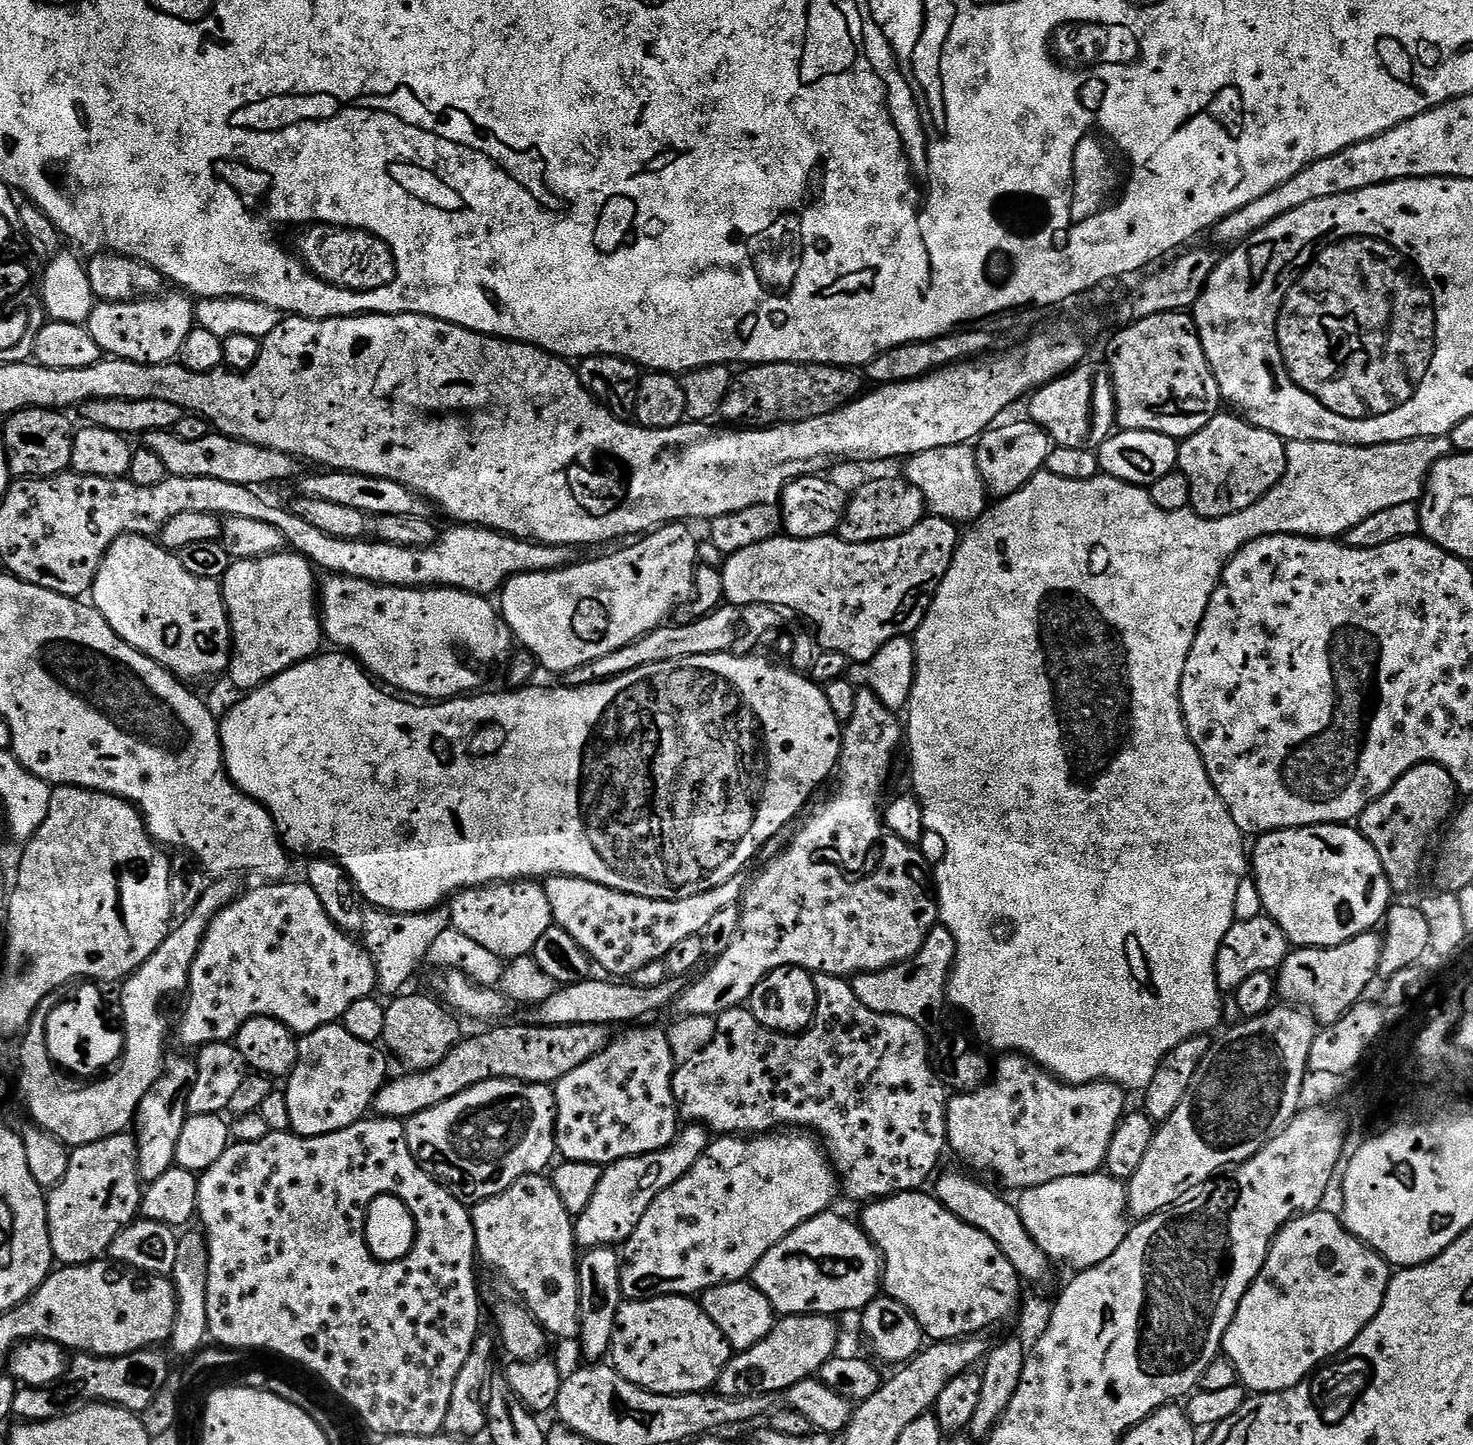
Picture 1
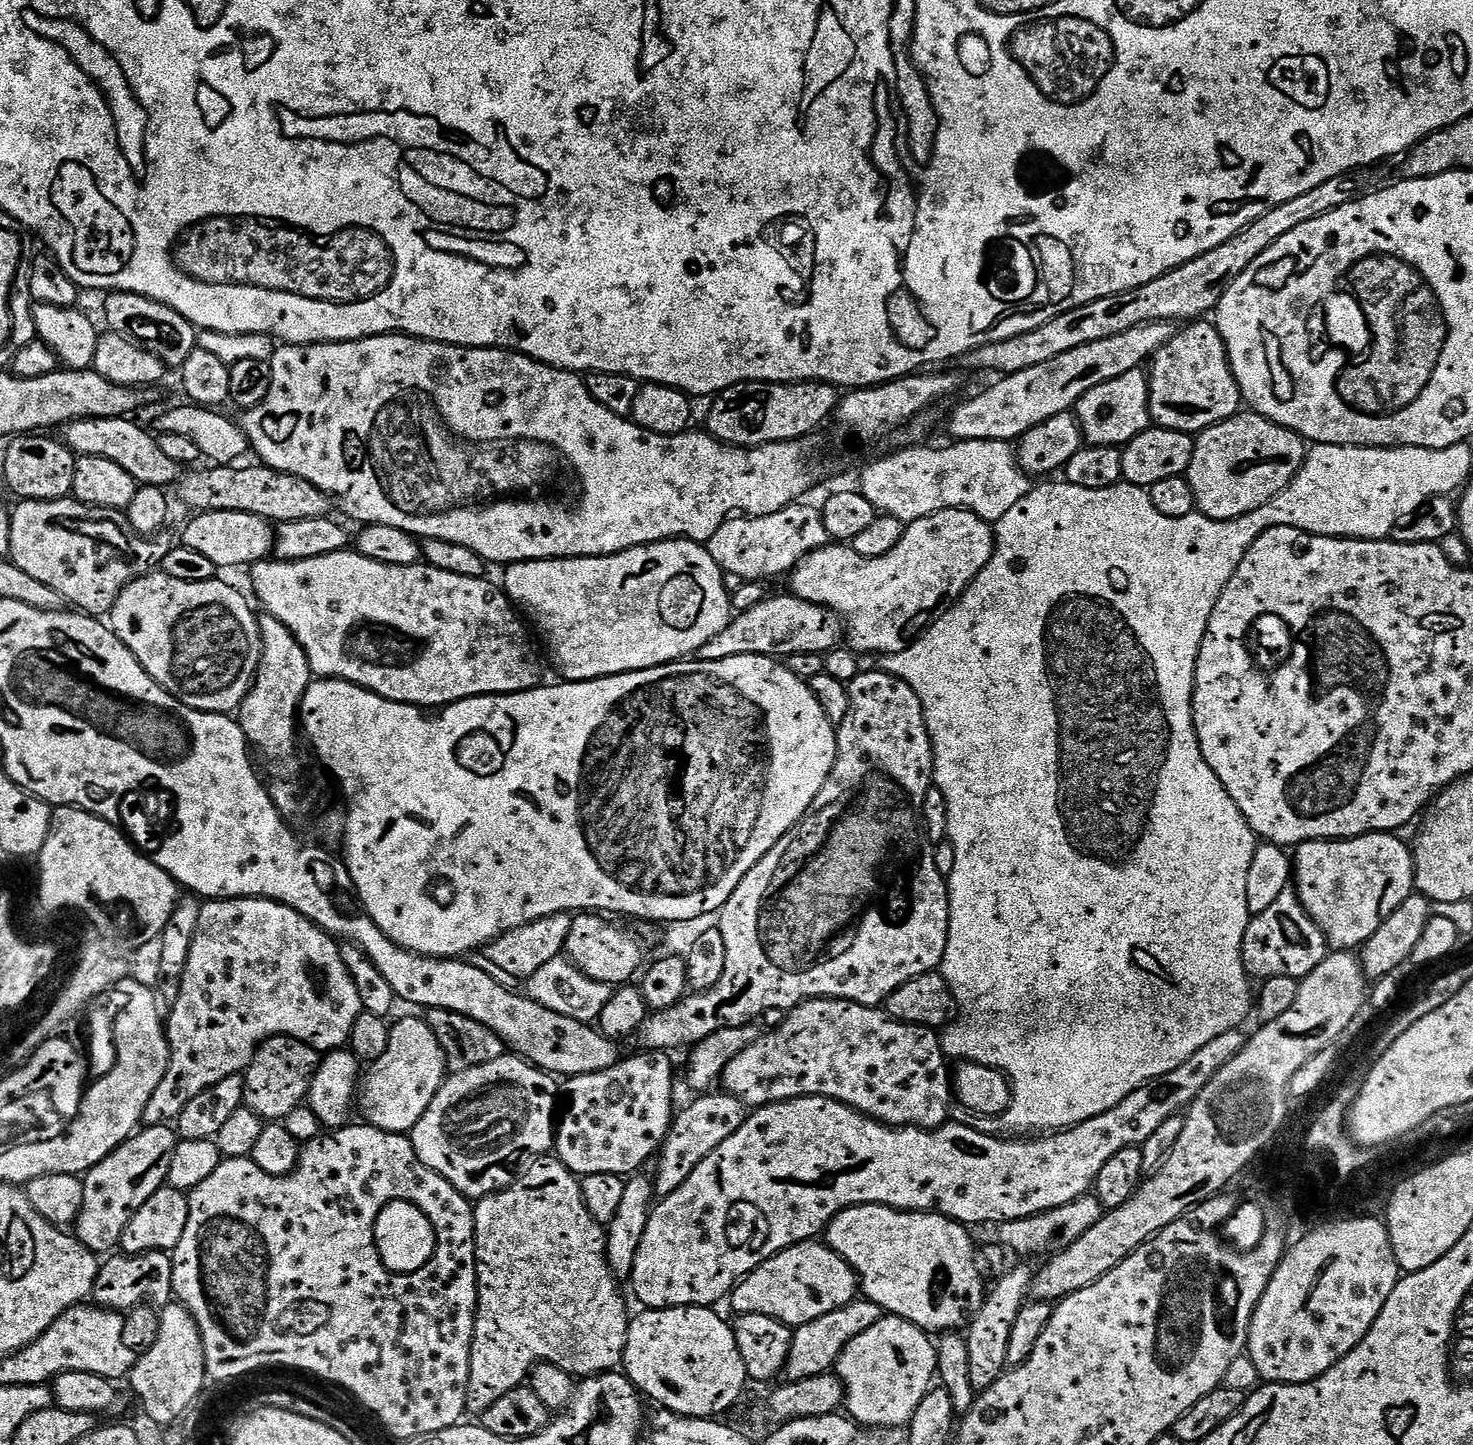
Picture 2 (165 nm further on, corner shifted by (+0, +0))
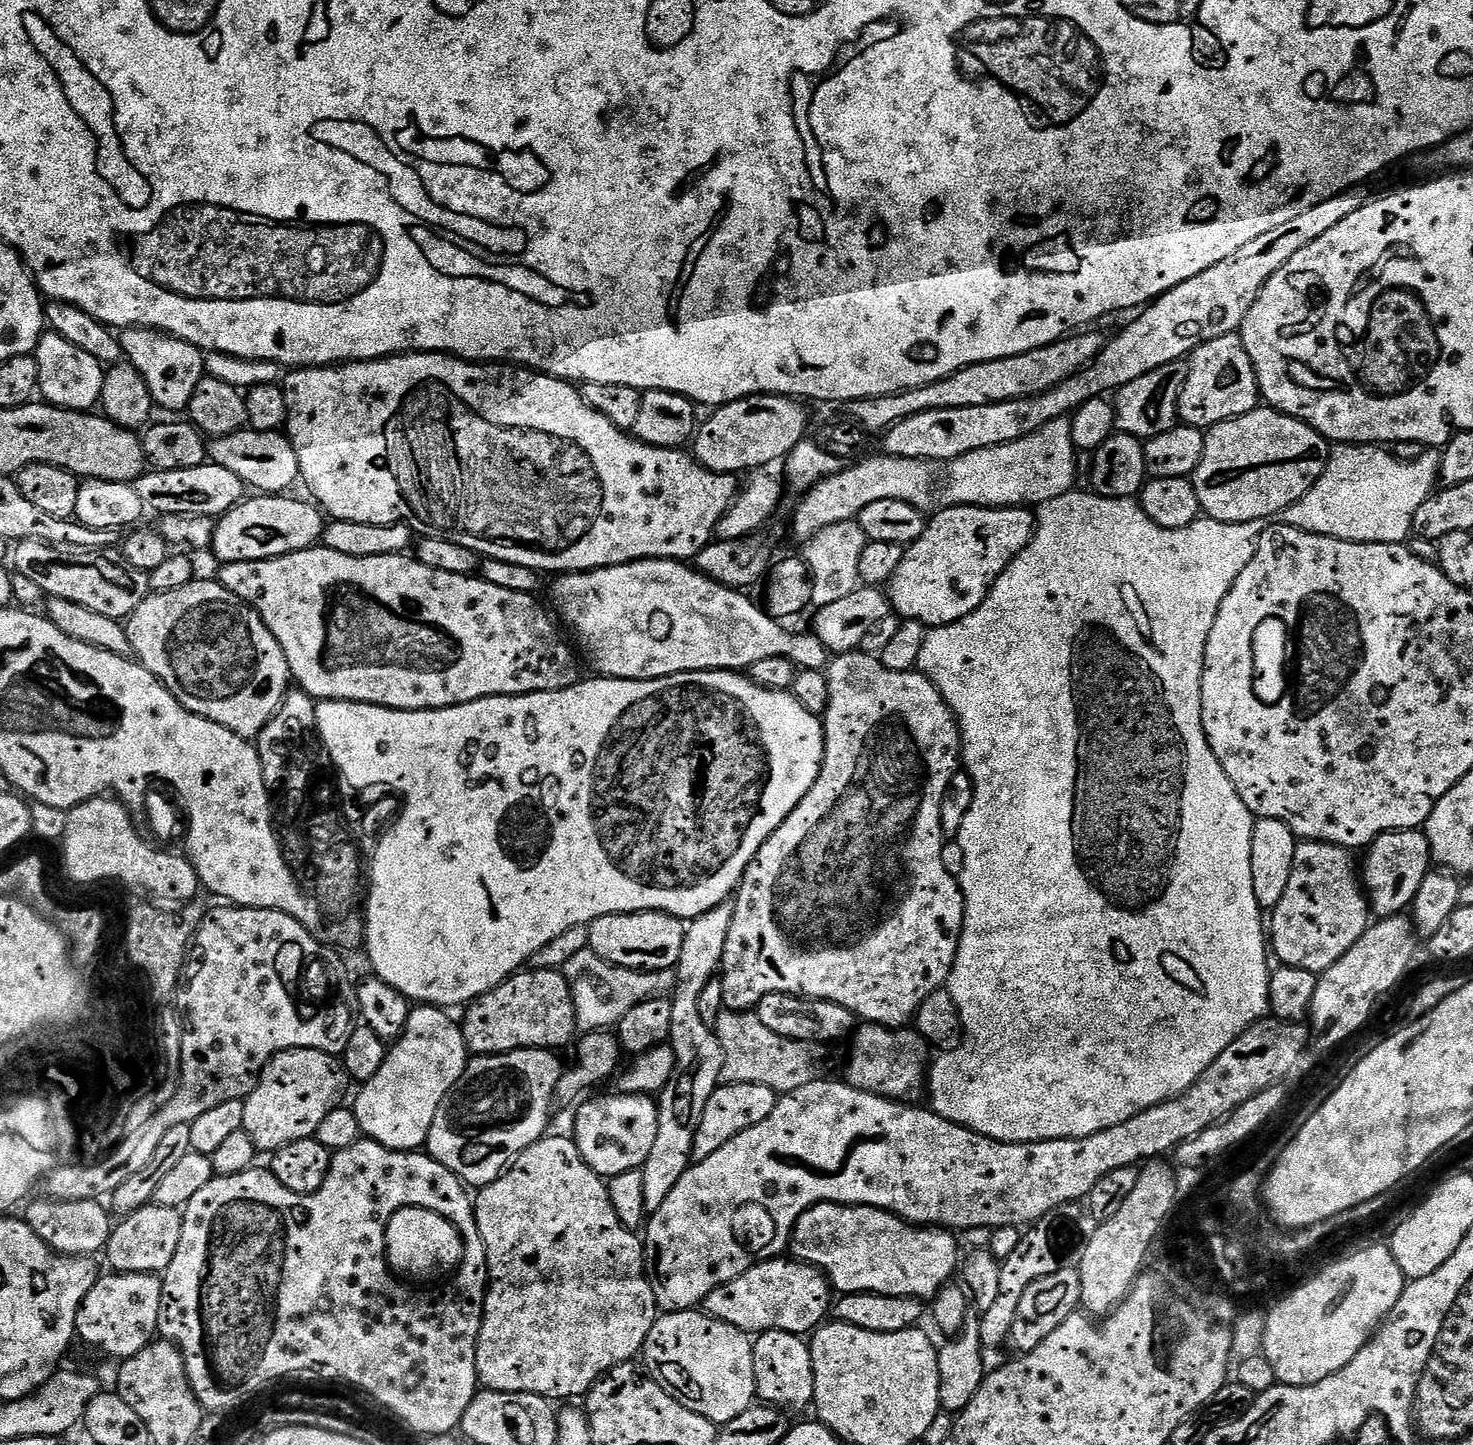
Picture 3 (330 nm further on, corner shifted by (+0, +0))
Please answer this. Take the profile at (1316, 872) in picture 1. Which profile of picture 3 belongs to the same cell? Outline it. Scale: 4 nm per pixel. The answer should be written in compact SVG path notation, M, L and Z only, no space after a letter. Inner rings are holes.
M1414 828L1384 832L1372 841L1366 855L1368 857L1362 860L1362 883L1371 911L1380 918L1401 915L1415 900L1426 874L1434 864L1427 836Z

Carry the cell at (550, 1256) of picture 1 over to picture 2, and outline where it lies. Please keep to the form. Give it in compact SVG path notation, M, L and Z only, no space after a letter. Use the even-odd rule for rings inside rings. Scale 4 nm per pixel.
M555 1155L539 1156L532 1161L508 1188L494 1192L491 1196L481 1196L475 1201L476 1213L476 1287L480 1290L480 1298L476 1306L476 1325L474 1326L474 1342L470 1354L470 1382L466 1390L466 1409L469 1413L482 1414L502 1398L510 1390L521 1387L527 1381L531 1371L537 1364L553 1364L566 1370L573 1378L599 1376L601 1372L611 1372L621 1367L624 1358L624 1347L628 1337L630 1311L624 1296L620 1293L621 1281L613 1274L606 1258L605 1225L592 1217L586 1210L586 1202L582 1198L580 1180Z

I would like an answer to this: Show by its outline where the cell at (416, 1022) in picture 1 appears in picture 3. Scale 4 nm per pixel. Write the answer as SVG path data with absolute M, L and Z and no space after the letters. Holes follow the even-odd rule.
M532 968L521 970L515 976L490 990L484 996L479 996L463 1009L465 1046L473 1057L501 1056L504 1052L513 1052L519 1048L546 1048L560 1050L563 1044L571 1045L577 1035L575 1010L571 998L571 990L564 978L563 971L551 968Z

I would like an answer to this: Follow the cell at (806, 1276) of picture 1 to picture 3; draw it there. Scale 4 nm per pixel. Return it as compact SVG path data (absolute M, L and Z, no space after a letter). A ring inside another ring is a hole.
M773 1258L718 1286L705 1298L702 1308L714 1319L749 1334L782 1330L804 1336L825 1323L833 1300L830 1281L820 1269L791 1258Z

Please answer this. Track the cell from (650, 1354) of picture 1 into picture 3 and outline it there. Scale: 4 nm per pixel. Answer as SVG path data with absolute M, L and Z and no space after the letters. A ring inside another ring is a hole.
M703 1310L665 1312L657 1315L646 1338L642 1367L654 1382L658 1382L658 1386L662 1386L662 1390L666 1390L666 1394L670 1394L670 1398L674 1398L674 1402L682 1402L686 1410L694 1410L694 1414L702 1414L702 1418L719 1426L730 1422L730 1418L738 1418L738 1414L752 1407L756 1400L752 1342L749 1333L716 1320Z

